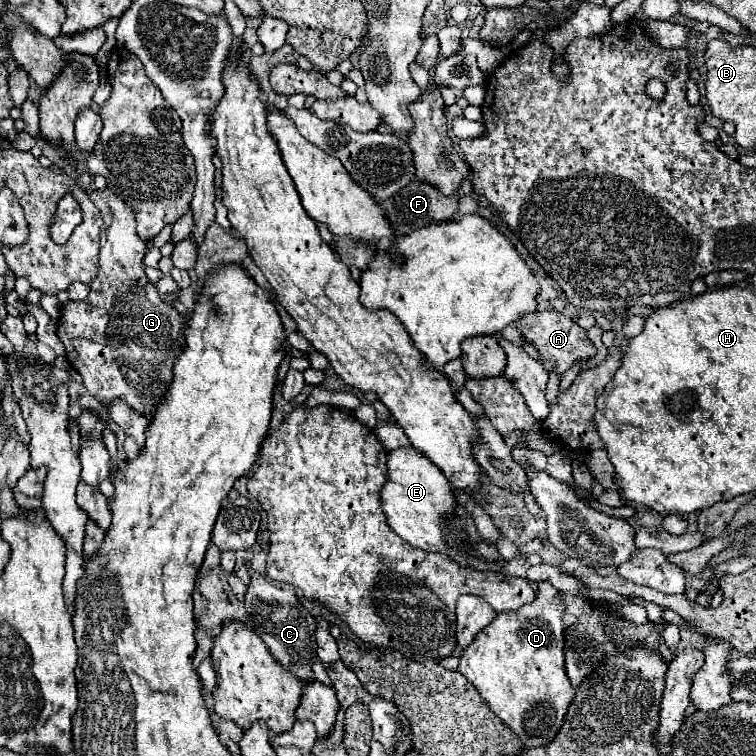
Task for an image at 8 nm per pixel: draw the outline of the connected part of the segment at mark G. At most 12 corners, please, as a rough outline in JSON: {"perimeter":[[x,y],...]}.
{"perimeter":[[90,191],[100,269],[56,335],[100,403],[150,417],[182,319],[144,275],[134,211]]}

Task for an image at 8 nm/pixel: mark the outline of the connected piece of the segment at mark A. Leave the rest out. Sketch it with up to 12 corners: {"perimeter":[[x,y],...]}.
{"perimeter":[[558,311],[524,315],[514,327],[562,377],[596,355],[586,331]]}

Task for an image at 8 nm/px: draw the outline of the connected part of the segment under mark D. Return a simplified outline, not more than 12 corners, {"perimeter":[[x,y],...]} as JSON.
{"perimeter":[[564,603],[500,611],[458,671],[522,739],[562,727]]}

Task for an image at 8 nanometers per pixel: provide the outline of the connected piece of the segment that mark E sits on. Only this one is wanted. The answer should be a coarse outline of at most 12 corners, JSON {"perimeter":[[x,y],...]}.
{"perimeter":[[412,447],[388,453],[380,499],[410,545],[450,553],[454,495]]}

